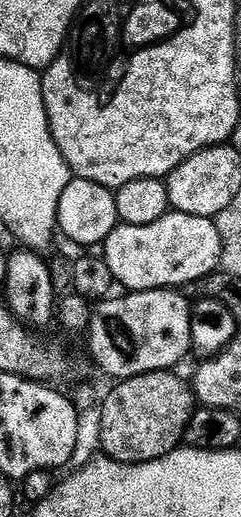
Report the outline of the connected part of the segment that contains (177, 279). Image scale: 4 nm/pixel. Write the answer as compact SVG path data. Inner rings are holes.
M168 211L157 223L125 225L119 223L101 245L109 271L124 290L183 287L190 281L202 282L220 268L223 244L210 217Z

